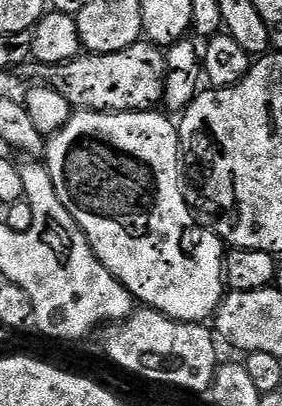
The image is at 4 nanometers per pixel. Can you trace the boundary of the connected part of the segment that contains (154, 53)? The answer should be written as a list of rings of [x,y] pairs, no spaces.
[[[140,39],[133,43],[133,47],[125,47],[125,51],[84,52],[72,61],[56,65],[32,59],[19,66],[17,76],[23,81],[31,81],[27,83],[47,85],[59,95],[65,95],[71,106],[79,111],[137,113],[154,110],[162,102],[167,82],[167,59],[160,46]]]

